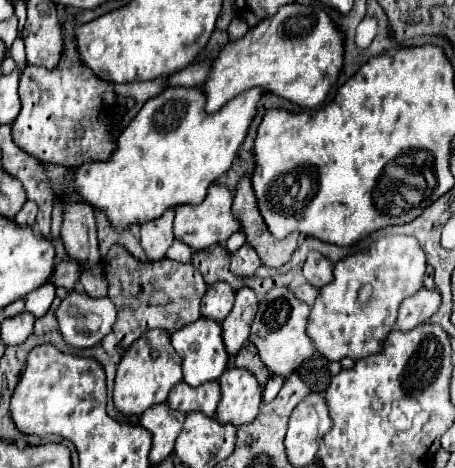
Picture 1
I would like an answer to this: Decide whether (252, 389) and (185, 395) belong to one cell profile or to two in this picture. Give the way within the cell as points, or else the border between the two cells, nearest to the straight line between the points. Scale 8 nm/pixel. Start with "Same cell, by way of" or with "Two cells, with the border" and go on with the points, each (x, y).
Two cells, with the border (215, 417), (217, 406), (221, 401), (220, 384), (218, 381)

